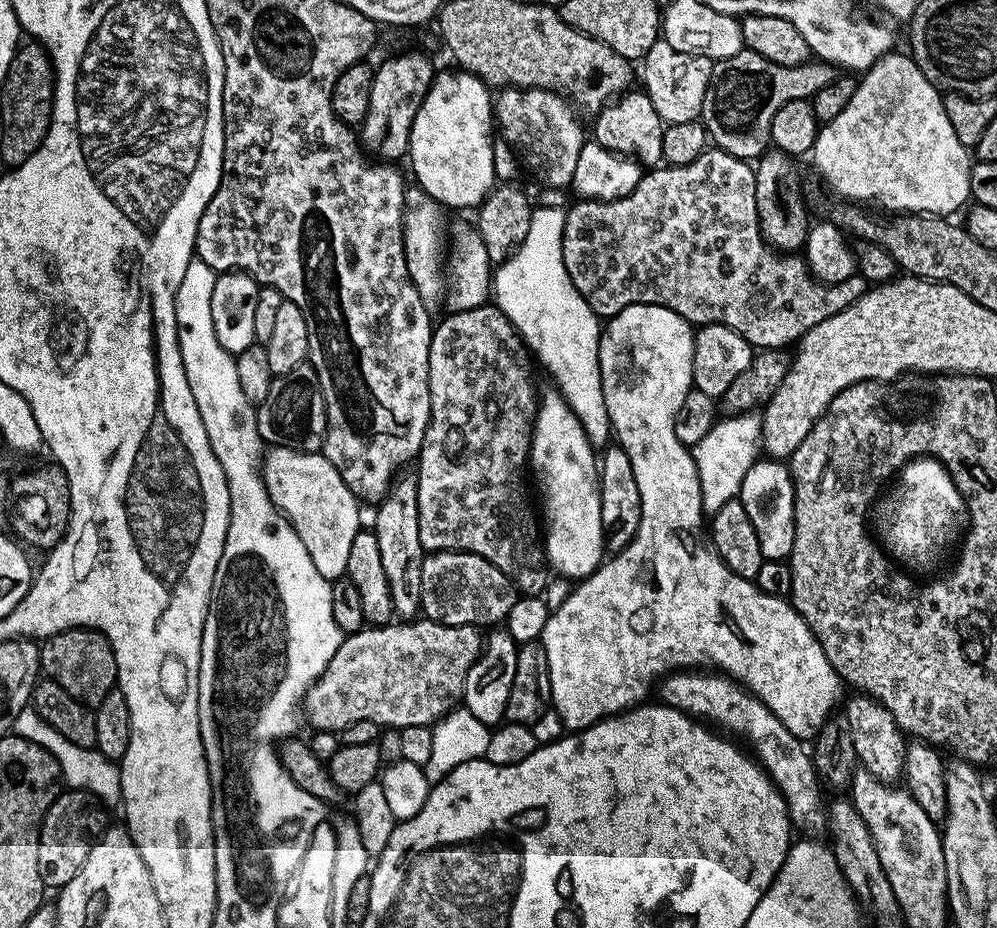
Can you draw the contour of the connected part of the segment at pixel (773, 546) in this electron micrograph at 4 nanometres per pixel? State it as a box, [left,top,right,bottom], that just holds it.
[738,458,794,561]

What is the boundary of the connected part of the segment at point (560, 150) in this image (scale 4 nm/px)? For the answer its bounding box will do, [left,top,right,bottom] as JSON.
[494,88,586,188]

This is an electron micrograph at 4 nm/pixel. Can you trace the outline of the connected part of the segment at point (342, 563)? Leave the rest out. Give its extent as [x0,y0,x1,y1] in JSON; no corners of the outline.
[262,446,361,582]

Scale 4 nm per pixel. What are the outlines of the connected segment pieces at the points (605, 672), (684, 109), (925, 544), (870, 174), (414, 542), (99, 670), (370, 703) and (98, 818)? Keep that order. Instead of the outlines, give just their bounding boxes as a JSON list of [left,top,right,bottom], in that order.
[[539,304,842,742],[643,39,713,125],[870,458,969,569],[810,50,974,218],[374,470,425,618],[40,628,116,710],[302,618,482,732],[38,790,106,889]]

